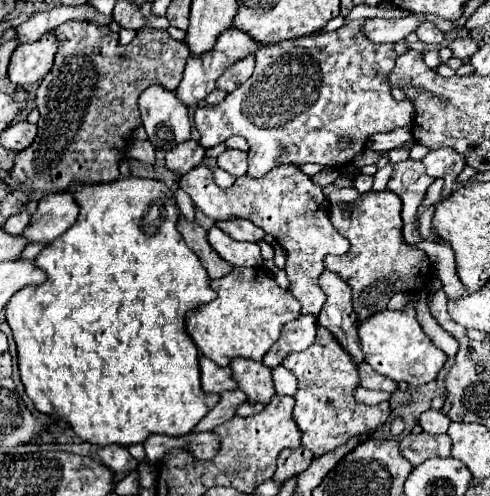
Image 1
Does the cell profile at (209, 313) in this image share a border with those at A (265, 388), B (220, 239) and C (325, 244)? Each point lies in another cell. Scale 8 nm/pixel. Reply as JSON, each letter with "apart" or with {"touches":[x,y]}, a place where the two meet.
{"A":{"touches":[244,357]},"B":{"touches":[248,267]},"C":{"touches":[296,299]}}

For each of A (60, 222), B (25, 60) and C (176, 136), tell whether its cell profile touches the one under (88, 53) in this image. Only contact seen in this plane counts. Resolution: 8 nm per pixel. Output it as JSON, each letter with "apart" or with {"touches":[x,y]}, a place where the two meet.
{"A":{"touches":[54,192]},"B":{"touches":[54,55]},"C":{"touches":[143,90]}}

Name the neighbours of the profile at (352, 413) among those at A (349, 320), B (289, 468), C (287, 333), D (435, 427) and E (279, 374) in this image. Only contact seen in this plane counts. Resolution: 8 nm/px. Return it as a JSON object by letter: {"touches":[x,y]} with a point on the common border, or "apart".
{"A":{"touches":[338,342]},"B":{"touches":[308,450]},"C":{"touches":[302,349]},"D":"apart","E":{"touches":[293,375]}}

